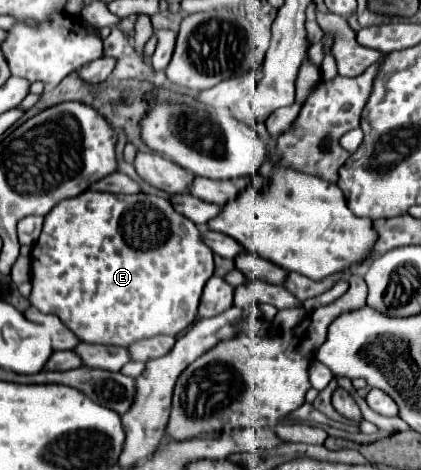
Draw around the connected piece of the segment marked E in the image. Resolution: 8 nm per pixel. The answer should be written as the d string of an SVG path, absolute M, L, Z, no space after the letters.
M84 191L74 199L60 201L46 215L42 235L36 241L36 245L32 247L30 261L32 261L32 293L30 293L28 299L30 299L32 307L36 307L42 313L58 315L60 321L80 337L80 341L102 343L102 345L124 345L124 347L128 347L128 345L132 345L140 339L154 337L154 335L172 335L172 337L176 337L184 329L188 329L196 319L202 289L204 289L206 281L212 277L212 271L214 271L214 253L206 243L202 243L202 229L198 225L194 225L190 219L186 219L184 215L180 215L178 211L174 211L174 207L168 199L158 197L158 195L146 195L146 193L114 195L114 193Z

